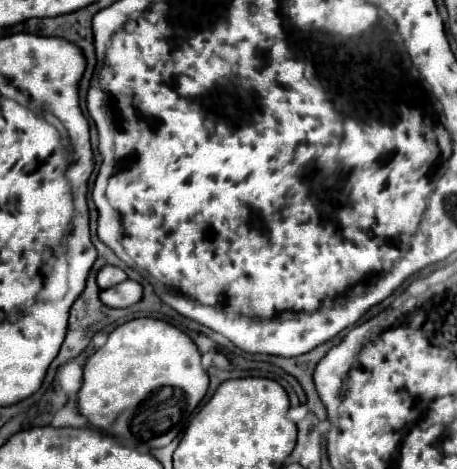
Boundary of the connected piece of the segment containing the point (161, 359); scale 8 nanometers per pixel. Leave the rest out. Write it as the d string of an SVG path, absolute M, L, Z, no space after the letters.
M136 318L114 328L102 348L84 364L84 380L78 392L78 410L88 424L124 440L126 446L148 452L168 446L208 390L208 374L200 364L196 344L178 328L154 320Z

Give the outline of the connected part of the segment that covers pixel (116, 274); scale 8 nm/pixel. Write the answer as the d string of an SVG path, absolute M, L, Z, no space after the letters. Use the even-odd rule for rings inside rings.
M104 266L104 268L100 268L100 272L96 274L96 282L98 282L98 286L100 286L102 290L104 290L104 288L112 288L112 286L124 282L126 278L128 278L126 272L120 270L120 268L116 268L116 266Z

